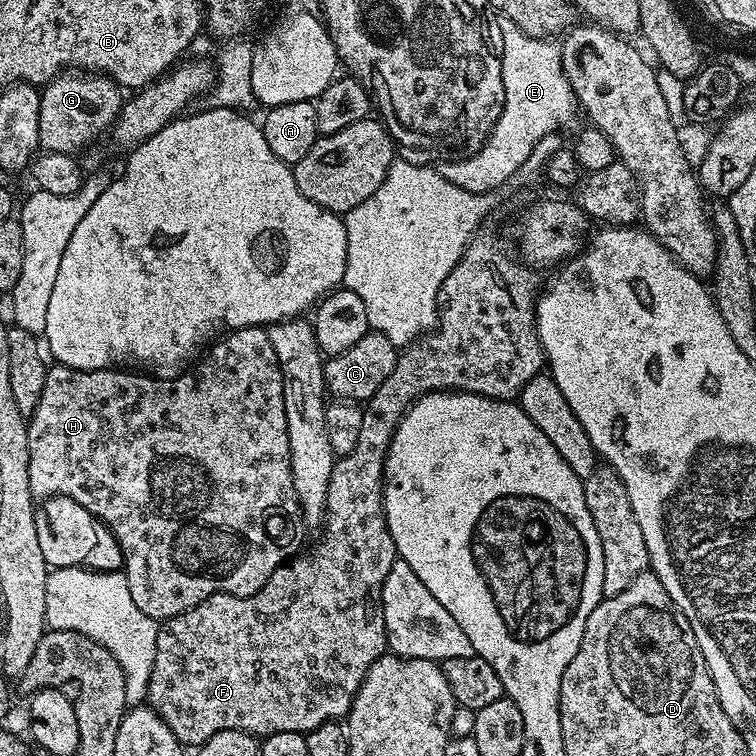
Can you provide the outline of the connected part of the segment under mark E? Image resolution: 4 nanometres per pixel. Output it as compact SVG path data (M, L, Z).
M496 16L494 28L495 31L500 31L498 55L502 62L504 109L494 130L488 135L488 141L477 152L463 158L445 159L438 168L442 178L446 178L446 182L454 182L454 186L462 186L462 190L471 192L495 192L496 189L501 188L506 182L506 178L510 178L510 174L514 174L514 170L518 170L522 166L522 162L526 162L526 158L530 158L534 146L538 146L538 142L542 142L542 138L546 138L551 132L560 132L563 129L563 124L571 118L572 111L577 111L578 108L576 96L564 73L559 43L543 36L531 36L518 30L518 26L514 26L514 22L510 22L510 18Z

